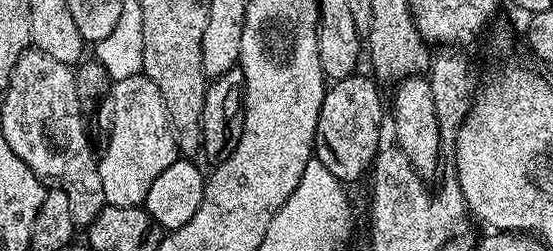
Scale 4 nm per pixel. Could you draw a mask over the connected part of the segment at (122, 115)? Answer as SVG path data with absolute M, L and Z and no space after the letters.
M144 74L133 76L132 78L124 78L117 81L112 88L112 100L114 96L114 125L110 128L110 141L106 144L106 153L101 153L98 169L100 170L100 182L104 182L104 198L109 206L128 206L136 208L146 203L146 195L152 186L152 182L156 182L156 178L160 178L160 174L164 174L164 170L168 170L168 166L172 166L172 162L179 159L178 144L174 140L174 129L170 127L170 119L166 113L164 106L164 98L160 98L160 90L156 90L156 82L152 82Z

